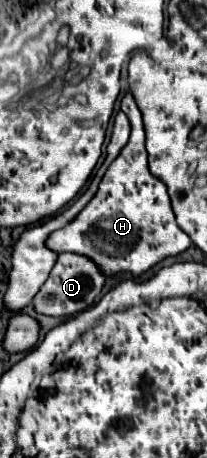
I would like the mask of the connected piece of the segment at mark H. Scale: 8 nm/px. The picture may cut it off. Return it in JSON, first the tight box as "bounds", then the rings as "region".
{"bounds":[45,93,191,277],"region":[[[131,93],[123,97],[121,111],[131,123],[129,143],[109,165],[93,201],[89,201],[89,205],[85,205],[85,209],[69,221],[69,225],[65,225],[65,229],[51,233],[45,245],[49,245],[53,253],[81,253],[83,257],[89,257],[105,275],[131,273],[133,277],[139,277],[165,257],[183,253],[191,245],[191,239],[175,223],[165,183],[153,177],[147,169],[143,119]]]}

